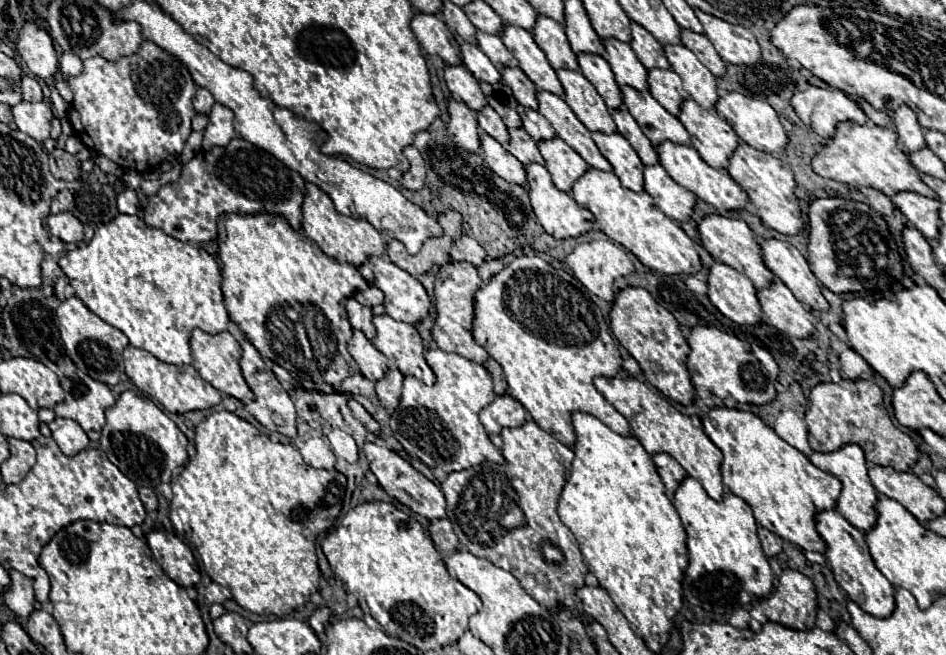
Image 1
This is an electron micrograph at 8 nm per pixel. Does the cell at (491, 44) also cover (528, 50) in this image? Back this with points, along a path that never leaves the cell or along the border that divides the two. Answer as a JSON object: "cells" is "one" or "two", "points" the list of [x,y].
{"cells":"two","points":[[501,36],[504,45],[506,45],[507,47],[507,50],[510,51],[512,55],[514,55],[515,60],[519,63],[519,67]]}

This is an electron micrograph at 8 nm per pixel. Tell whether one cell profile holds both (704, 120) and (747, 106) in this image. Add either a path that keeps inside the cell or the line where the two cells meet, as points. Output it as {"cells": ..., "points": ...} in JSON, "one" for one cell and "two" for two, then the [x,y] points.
{"cells":"two","points":[[715,110],[736,131],[741,141]]}

